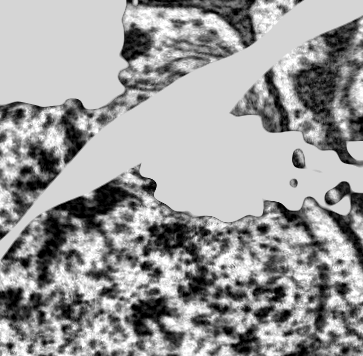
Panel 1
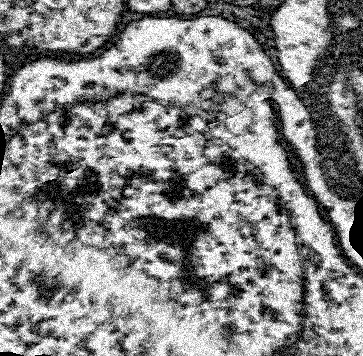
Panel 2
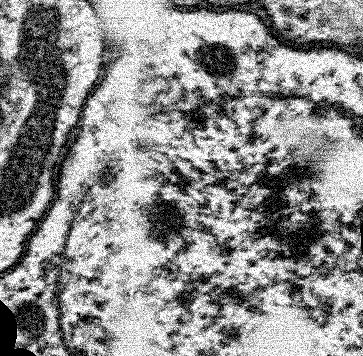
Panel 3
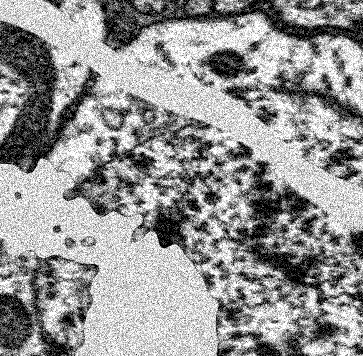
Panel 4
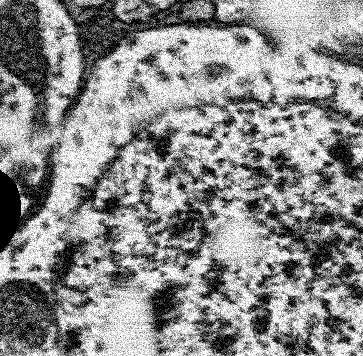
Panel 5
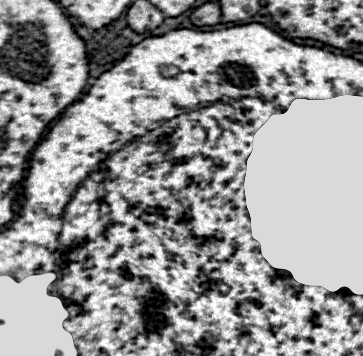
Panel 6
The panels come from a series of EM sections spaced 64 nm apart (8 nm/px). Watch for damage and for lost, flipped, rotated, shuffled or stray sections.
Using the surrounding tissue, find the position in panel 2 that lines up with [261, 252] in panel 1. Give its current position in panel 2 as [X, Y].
[252, 246]

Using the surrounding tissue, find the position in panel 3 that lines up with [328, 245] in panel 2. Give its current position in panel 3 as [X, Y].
[33, 254]

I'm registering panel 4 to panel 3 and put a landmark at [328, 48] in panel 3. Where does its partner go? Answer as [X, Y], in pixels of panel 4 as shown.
[333, 35]

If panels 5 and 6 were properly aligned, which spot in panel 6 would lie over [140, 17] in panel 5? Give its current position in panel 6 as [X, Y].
[150, 22]

